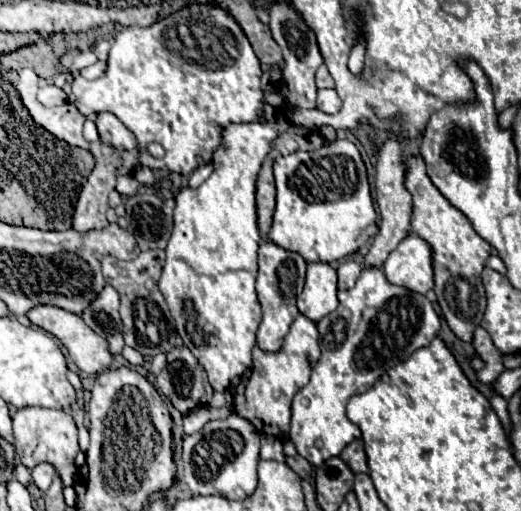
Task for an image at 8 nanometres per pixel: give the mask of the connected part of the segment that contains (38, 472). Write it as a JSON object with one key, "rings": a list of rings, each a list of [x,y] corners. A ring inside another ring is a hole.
{"rings":[[[39,464],[39,466],[35,466],[33,470],[31,470],[31,480],[33,480],[33,484],[39,488],[39,490],[47,490],[49,488],[49,484],[51,484],[51,480],[55,478],[55,468],[51,466],[51,464]]]}

